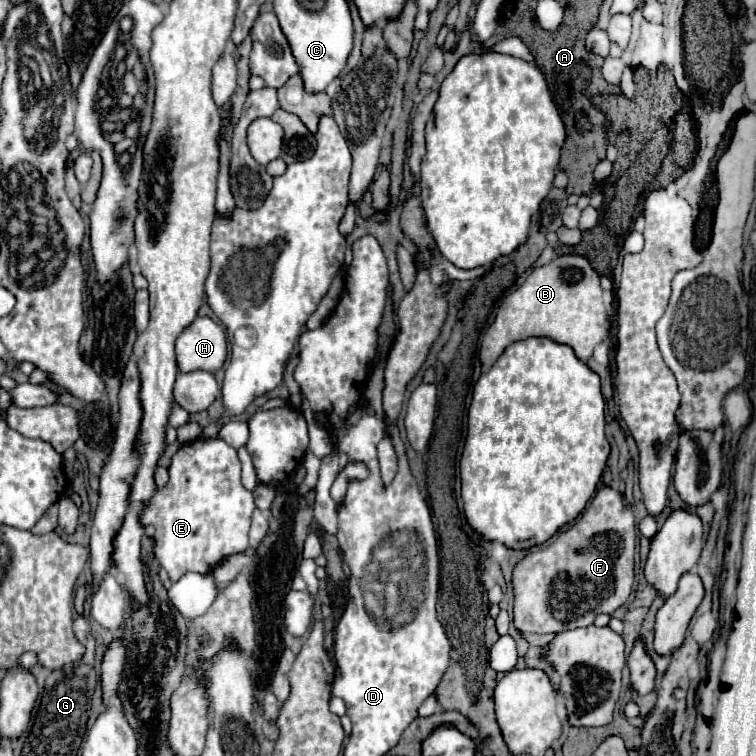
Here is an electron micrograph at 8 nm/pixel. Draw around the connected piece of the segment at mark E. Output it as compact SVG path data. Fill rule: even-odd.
M195 439L175 453L169 467L169 483L151 497L141 521L143 525L155 525L155 557L169 573L171 581L179 581L187 571L209 575L227 555L245 551L253 511L253 493L241 483L241 461L237 451L221 439Z

